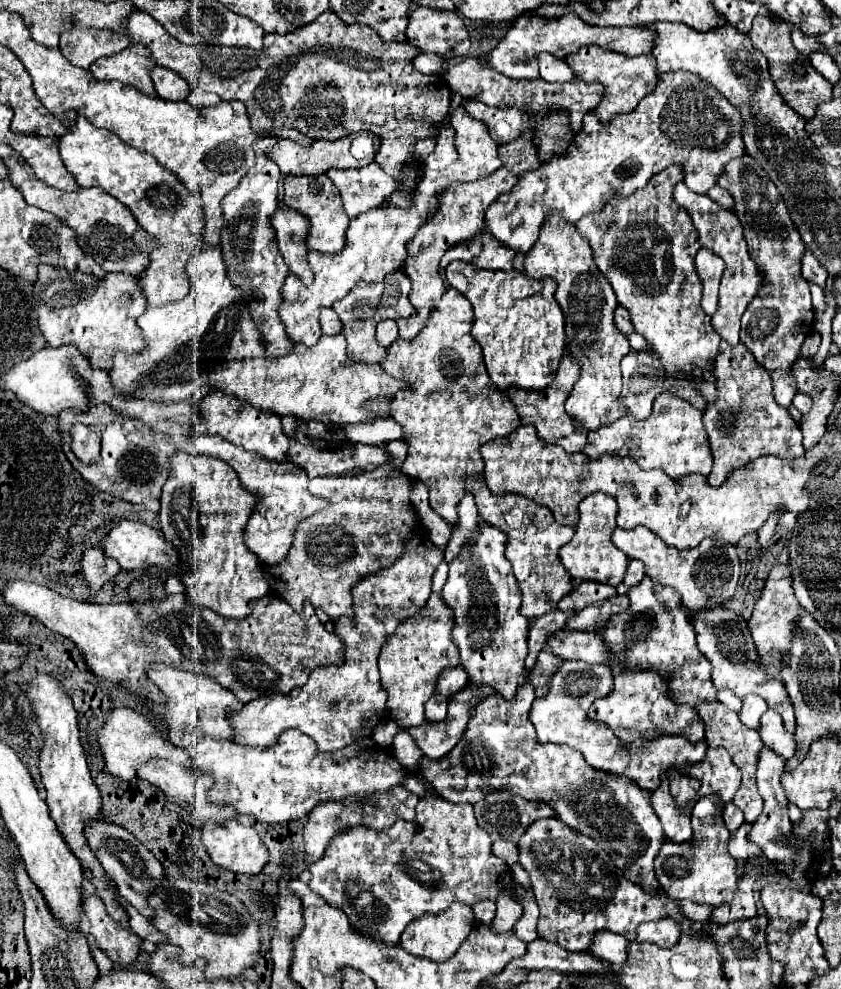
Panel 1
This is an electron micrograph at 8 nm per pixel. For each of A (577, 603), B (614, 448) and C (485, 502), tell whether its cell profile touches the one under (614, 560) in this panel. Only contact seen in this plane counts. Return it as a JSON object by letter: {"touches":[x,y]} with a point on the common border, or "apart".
{"A":{"touches":[596,581]},"B":"apart","C":{"touches":[560,558]}}

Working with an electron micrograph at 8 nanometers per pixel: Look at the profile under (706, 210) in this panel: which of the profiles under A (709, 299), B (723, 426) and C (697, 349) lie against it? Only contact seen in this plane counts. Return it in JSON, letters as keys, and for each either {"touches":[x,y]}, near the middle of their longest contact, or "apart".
{"A":{"touches":[721,275]},"B":{"touches":[729,343]},"C":{"touches":[687,212]}}

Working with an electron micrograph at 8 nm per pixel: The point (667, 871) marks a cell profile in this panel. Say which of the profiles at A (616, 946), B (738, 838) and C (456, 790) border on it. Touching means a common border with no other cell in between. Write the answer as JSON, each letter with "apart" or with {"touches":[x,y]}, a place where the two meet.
{"A":"apart","B":{"touches":[728,850]},"C":{"touches":[653,867]}}

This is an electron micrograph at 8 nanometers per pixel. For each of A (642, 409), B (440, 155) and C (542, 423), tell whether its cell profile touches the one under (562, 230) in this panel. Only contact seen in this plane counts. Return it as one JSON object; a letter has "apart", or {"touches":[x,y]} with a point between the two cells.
{"A":{"touches":[623,403]},"B":"apart","C":{"touches":[569,393]}}

